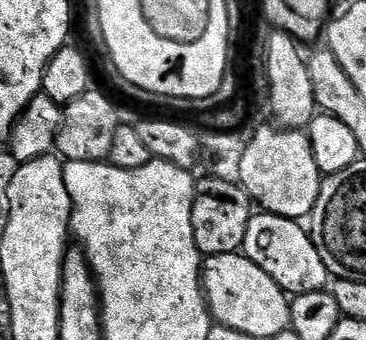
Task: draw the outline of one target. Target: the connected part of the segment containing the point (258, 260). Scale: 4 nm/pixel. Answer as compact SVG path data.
M267 212L253 213L250 228L246 228L244 255L262 272L270 275L289 295L295 296L302 292L314 292L325 289L329 285L330 275L326 264L322 264L322 256L318 256L318 248L314 248L311 233L304 230L295 218L283 218Z

